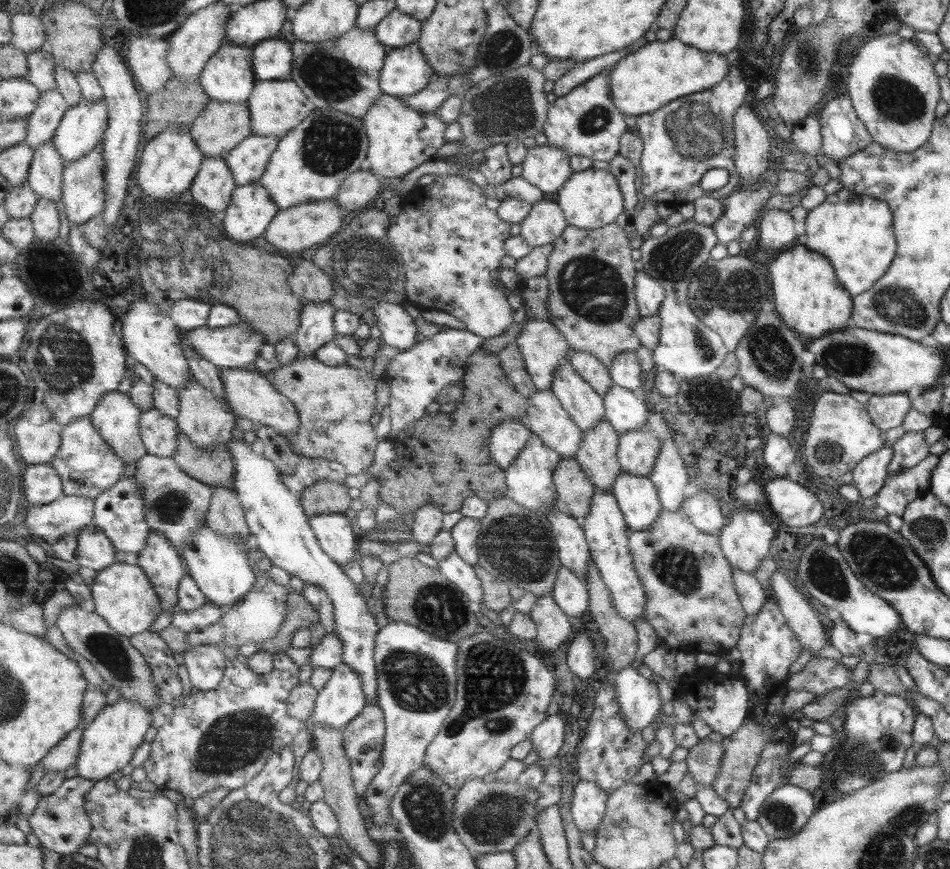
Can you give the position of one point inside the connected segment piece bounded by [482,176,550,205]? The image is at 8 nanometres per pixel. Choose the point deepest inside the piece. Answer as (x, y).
(519, 187)

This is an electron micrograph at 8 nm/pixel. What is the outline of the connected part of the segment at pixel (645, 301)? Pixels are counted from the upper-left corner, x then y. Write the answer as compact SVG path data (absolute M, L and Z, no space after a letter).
M641 268L639 274L636 274L636 297L642 316L655 316L659 314L663 301L666 299L666 290L658 280L651 278Z

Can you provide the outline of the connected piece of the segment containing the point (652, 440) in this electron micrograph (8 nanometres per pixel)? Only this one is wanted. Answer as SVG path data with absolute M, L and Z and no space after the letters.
M649 429L620 434L619 463L622 472L650 477L659 460L663 442Z

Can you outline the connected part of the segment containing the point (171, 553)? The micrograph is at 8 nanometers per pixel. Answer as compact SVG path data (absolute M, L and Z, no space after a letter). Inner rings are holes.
M153 531L147 547L137 556L137 564L146 570L164 604L164 610L173 608L173 614L179 612L181 609L178 605L178 590L187 570L178 548L173 546L163 534Z

